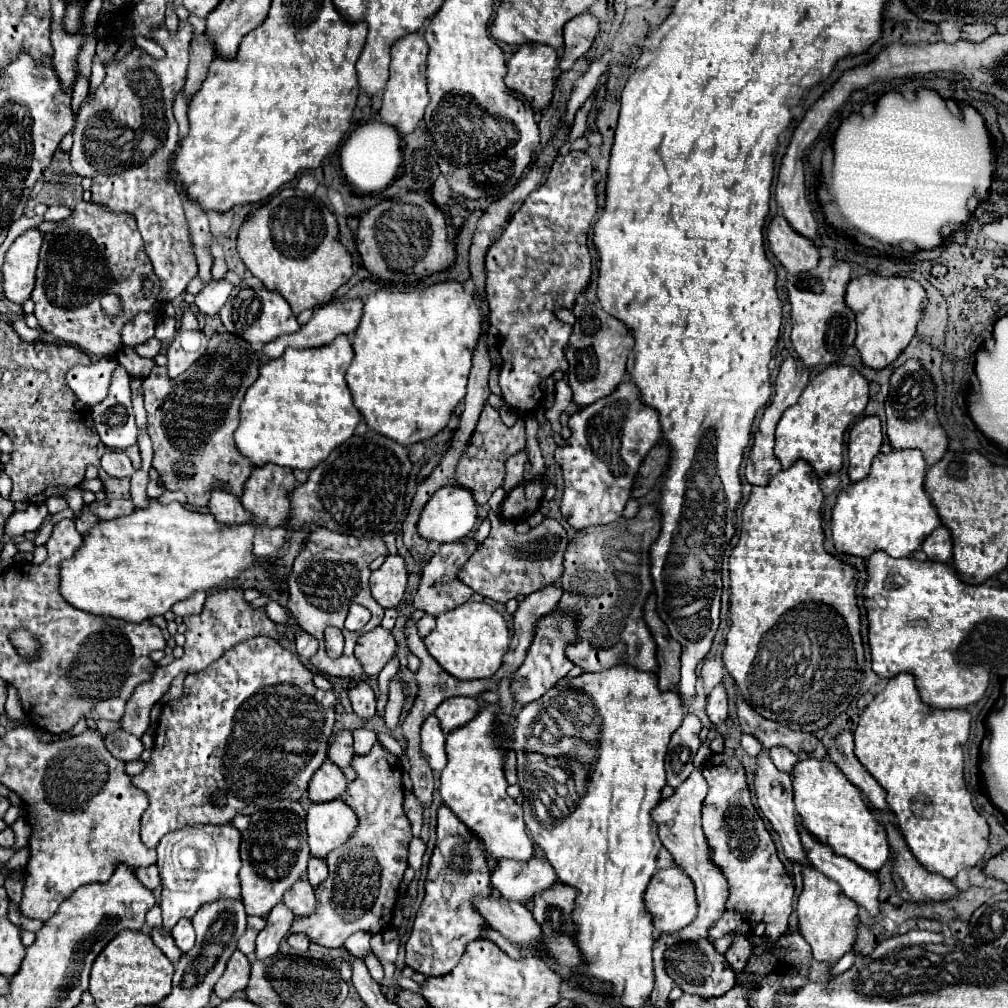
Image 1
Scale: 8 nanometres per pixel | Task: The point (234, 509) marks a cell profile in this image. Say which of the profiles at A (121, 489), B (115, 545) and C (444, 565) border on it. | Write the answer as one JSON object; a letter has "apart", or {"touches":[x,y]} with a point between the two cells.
{"A":"apart","B":{"touches":[225,523]},"C":"apart"}

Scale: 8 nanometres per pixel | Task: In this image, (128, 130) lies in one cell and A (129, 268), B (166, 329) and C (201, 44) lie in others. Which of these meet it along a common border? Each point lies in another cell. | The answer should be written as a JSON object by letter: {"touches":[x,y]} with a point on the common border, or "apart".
{"A":{"touches":[139,234]},"B":{"touches":[155,325]},"C":{"touches":[187,63]}}

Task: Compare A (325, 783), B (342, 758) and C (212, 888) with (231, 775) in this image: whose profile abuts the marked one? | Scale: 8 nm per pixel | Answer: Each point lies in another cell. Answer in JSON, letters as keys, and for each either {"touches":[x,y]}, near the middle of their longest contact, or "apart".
{"A":{"touches":[314,774]},"B":{"touches":[329,745]},"C":{"touches":[190,825]}}

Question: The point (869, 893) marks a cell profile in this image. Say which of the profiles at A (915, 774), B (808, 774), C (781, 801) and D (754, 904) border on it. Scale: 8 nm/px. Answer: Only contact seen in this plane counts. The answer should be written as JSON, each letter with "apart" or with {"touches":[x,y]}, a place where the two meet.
{"A":"apart","B":{"touches":[832,850]},"C":{"touches":[802,845]},"D":"apart"}

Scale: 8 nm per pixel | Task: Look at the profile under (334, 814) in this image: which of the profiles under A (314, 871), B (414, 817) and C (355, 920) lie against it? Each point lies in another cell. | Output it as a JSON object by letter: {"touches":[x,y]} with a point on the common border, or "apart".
{"A":{"touches":[317,857]},"B":"apart","C":{"touches":[351,833]}}

